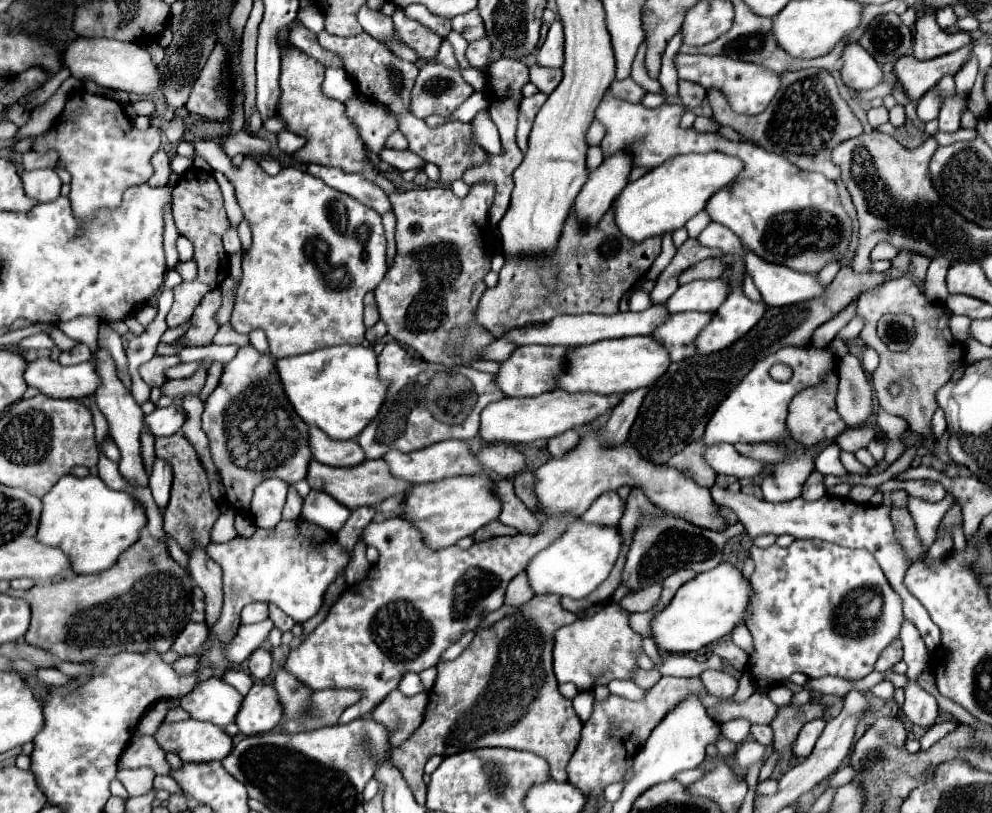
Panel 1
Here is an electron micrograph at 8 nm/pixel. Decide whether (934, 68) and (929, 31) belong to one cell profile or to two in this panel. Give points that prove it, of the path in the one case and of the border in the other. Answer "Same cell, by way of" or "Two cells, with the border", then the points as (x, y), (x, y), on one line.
Two cells, with the border (911, 53), (920, 60), (936, 59), (957, 49), (962, 49), (973, 41)

